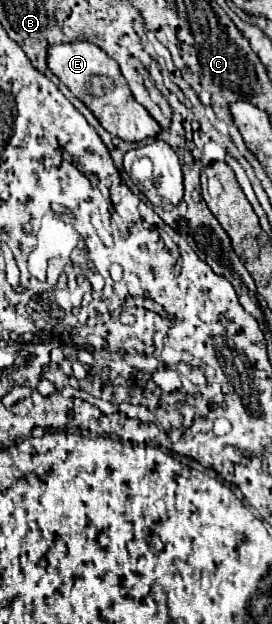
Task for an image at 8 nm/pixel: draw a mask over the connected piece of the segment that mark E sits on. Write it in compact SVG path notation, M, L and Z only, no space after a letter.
M71 42L49 48L49 70L95 114L101 126L121 140L141 142L155 138L161 132L161 126L155 118L133 98L127 80L123 78L119 64L107 56L99 46L91 42Z

